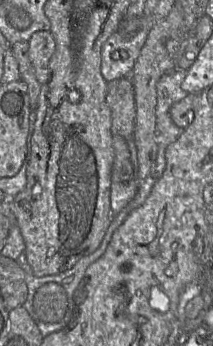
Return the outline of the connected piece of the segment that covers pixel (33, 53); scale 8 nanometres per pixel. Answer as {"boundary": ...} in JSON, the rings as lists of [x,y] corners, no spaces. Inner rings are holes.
{"boundary":[[[39,30],[32,34],[28,44],[28,56],[35,77],[40,84],[44,84],[50,75],[49,61],[55,51],[55,39],[50,30]]]}

